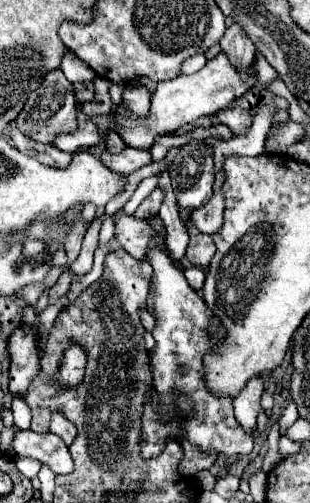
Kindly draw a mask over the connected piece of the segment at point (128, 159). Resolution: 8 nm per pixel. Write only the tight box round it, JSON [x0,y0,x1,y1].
[100,148,152,174]

